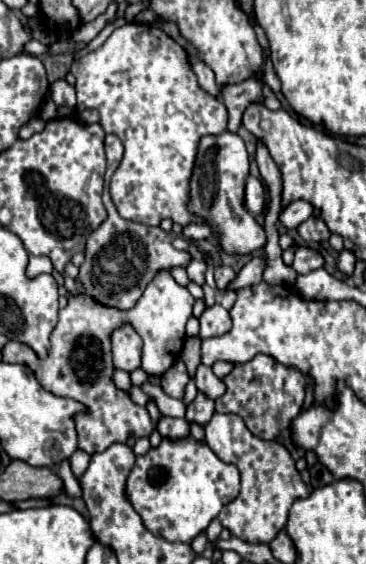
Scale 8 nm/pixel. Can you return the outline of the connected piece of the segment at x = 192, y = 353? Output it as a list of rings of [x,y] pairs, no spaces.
[[[190,336],[190,338],[186,338],[186,344],[184,344],[182,362],[186,364],[190,376],[194,376],[196,366],[200,364],[200,342],[202,342],[202,340],[200,340],[198,336]]]

